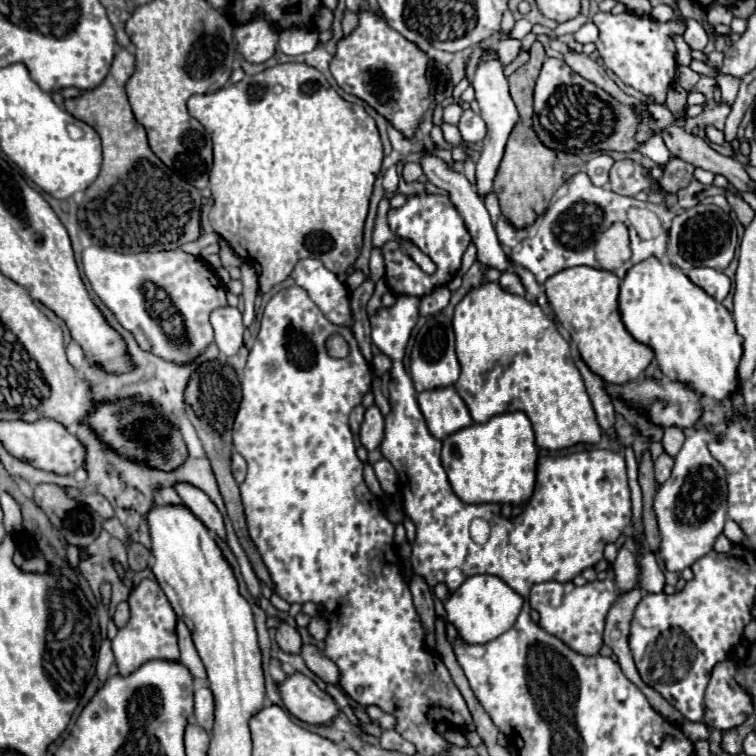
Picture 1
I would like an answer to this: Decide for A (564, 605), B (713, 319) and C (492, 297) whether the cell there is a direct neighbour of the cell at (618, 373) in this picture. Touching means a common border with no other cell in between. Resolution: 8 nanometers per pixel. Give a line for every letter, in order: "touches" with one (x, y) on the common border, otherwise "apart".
A: apart
B: touches (627, 329)
C: touches (563, 332)

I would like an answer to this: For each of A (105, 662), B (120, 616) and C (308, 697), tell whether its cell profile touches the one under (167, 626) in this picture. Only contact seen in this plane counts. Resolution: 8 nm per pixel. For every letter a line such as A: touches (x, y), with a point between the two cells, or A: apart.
A: touches (112, 651)
B: touches (129, 615)
C: apart

